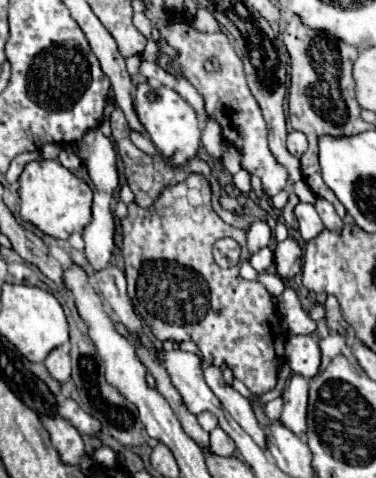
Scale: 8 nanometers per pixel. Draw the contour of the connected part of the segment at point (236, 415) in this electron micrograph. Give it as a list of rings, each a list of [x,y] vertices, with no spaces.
[[[208,366],[204,370],[204,378],[206,378],[206,384],[210,386],[210,390],[216,394],[216,398],[220,400],[220,404],[228,410],[228,414],[242,426],[242,430],[246,434],[252,436],[252,440],[260,446],[260,448],[266,448],[266,438],[264,438],[264,430],[262,426],[258,424],[254,412],[252,412],[252,406],[250,402],[240,396],[232,386],[228,386],[222,378],[222,370],[218,366]]]

